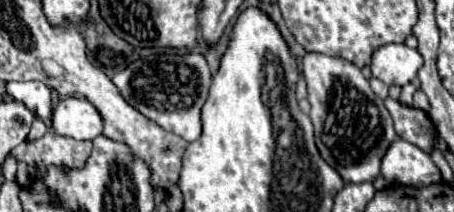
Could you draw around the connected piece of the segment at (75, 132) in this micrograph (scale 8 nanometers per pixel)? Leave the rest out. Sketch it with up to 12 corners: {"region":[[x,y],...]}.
{"region":[[81,97],[61,99],[51,117],[57,135],[77,141],[103,131],[97,109]]}

